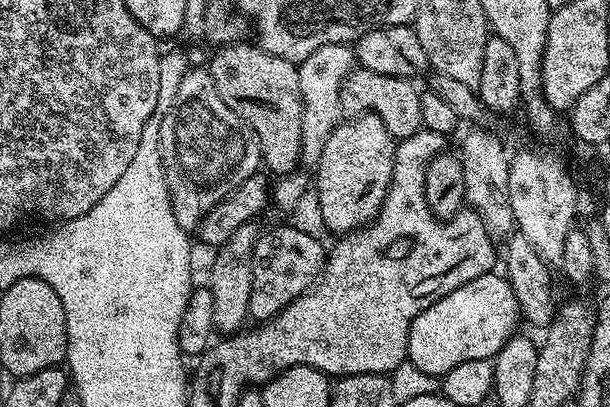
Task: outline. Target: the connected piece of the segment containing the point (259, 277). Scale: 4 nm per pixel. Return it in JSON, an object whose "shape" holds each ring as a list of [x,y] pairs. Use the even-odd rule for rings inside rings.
{"shape":[[[273,228],[270,232],[262,231],[253,247],[253,285],[249,315],[254,321],[264,322],[272,316],[278,316],[295,298],[308,292],[317,283],[321,269],[325,267],[327,248],[324,248],[315,237],[301,228]]]}

